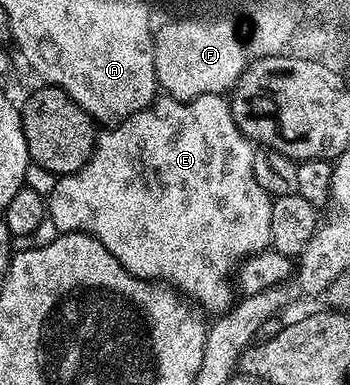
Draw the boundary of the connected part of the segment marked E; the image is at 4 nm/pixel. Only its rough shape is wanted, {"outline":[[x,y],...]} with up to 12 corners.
{"outline":[[229,99],[99,131],[48,219],[217,318],[270,248]]}

